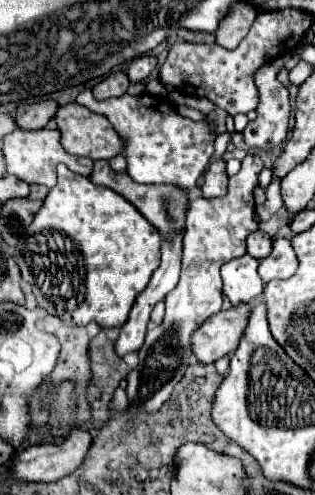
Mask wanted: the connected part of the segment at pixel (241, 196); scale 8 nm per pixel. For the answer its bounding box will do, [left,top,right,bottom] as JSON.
[128,154,264,412]

